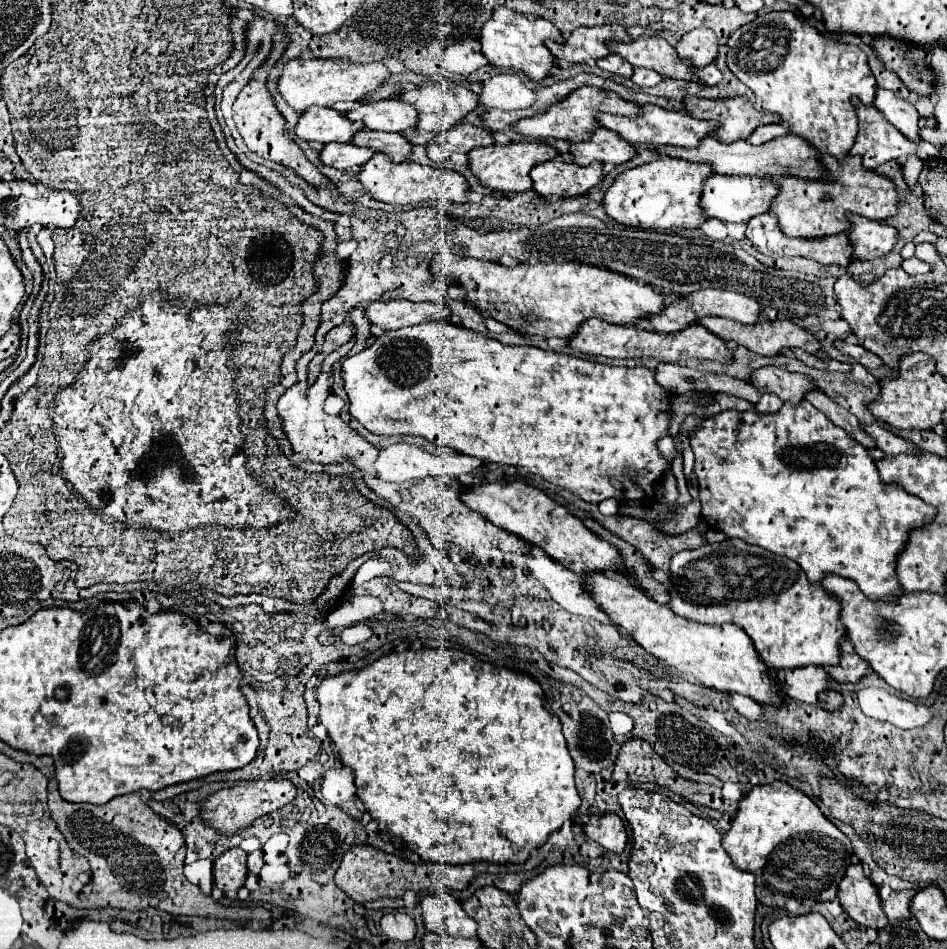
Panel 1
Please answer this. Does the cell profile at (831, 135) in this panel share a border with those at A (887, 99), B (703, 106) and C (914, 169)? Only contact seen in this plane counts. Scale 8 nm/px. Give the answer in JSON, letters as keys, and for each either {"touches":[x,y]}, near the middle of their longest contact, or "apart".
{"A":{"touches":[874,95]},"B":{"touches":[776,114]},"C":"apart"}

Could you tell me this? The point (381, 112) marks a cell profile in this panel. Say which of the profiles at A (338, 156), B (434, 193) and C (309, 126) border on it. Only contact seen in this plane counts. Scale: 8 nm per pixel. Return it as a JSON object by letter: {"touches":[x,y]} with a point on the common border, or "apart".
{"A":"apart","B":"apart","C":{"touches":[355,120]}}

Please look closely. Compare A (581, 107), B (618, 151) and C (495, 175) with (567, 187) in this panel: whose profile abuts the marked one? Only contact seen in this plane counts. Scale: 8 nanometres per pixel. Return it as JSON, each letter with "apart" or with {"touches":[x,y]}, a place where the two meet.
{"A":"apart","B":{"touches":[589,164]},"C":{"touches":[535,166]}}

